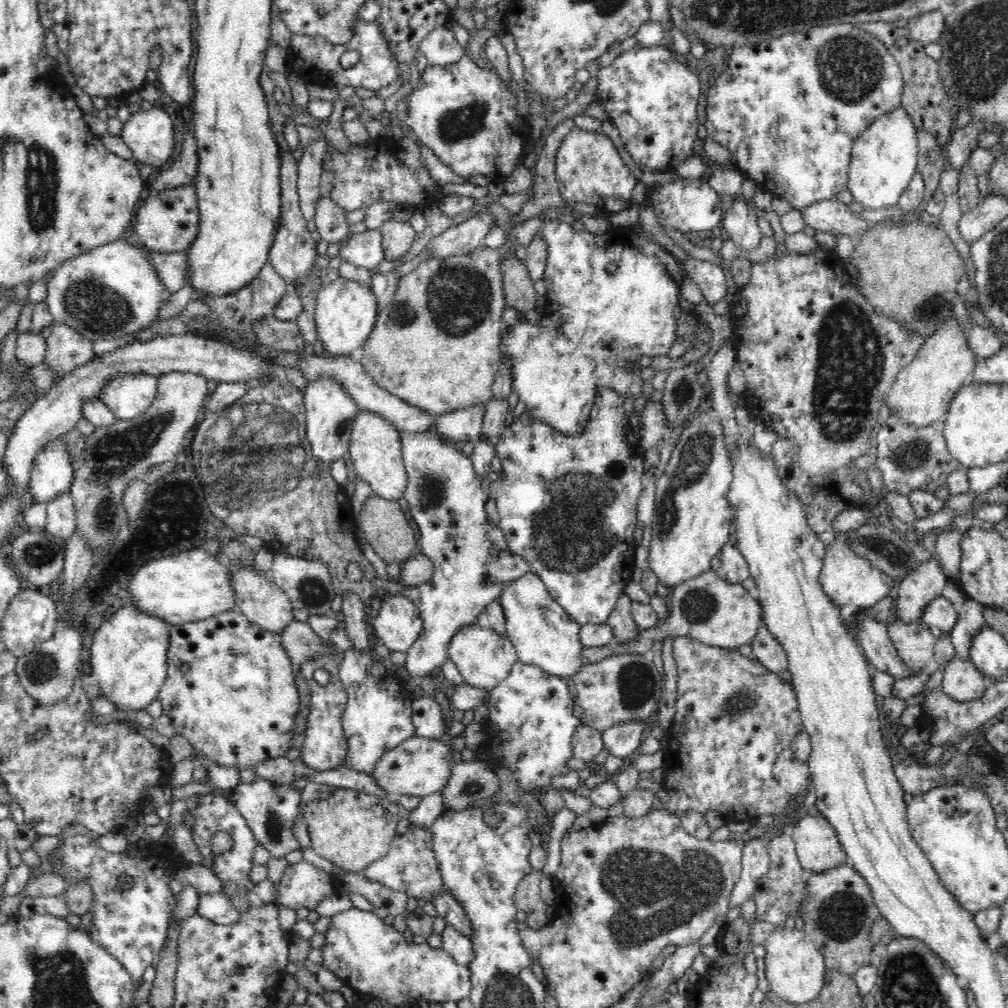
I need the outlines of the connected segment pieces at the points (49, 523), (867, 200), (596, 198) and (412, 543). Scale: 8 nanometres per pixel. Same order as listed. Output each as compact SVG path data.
M62 492L47 502L45 532L68 541L76 531L75 504L69 492Z
M900 107L879 116L861 132L854 141L848 169L847 189L856 202L867 210L886 210L899 204L901 194L917 172L917 130L910 116Z
M576 126L558 147L555 175L563 199L594 204L608 214L631 207L630 193L638 182L622 161L618 149L603 131L584 131Z
M371 494L364 502L359 515L356 516L355 524L364 532L364 538L368 544L386 563L398 562L402 564L412 557L412 552L418 544L414 531L408 525L398 501L394 499Z

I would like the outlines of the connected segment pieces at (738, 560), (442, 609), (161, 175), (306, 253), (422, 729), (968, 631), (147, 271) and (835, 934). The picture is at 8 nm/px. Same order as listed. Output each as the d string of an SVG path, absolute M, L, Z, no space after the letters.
M728 542L711 562L711 569L722 580L732 584L741 583L750 576L749 566L737 544Z
M435 430L420 432L399 432L401 451L407 483L403 497L408 504L412 519L420 529L420 548L430 557L433 575L428 582L418 586L407 586L401 593L414 601L422 617L423 630L418 640L407 652L404 667L416 680L431 675L434 668L448 660L447 648L454 633L466 625L477 622L477 616L487 609L492 600L499 600L502 589L510 582L519 579L530 571L530 564L518 554L510 551L502 529L492 525L484 506L489 499L489 486L500 478L501 473L491 472L486 480L475 473L472 461L463 449L445 441Z
M188 130L180 141L178 158L174 160L169 169L158 171L154 175L150 191L159 193L161 190L170 187L181 187L186 183L195 184L198 165L199 158L197 156L195 134Z
M291 149L281 152L281 209L280 222L274 235L274 242L268 253L268 262L274 266L274 271L287 283L294 284L298 280L306 280L308 274L314 268L316 258L317 235L309 231L306 219L299 205L299 194L297 191L298 162L294 159Z
M432 695L414 698L411 702L411 719L415 735L426 739L437 739L448 732L449 724L442 715L442 708Z
M966 596L962 610L958 612L956 624L949 634L956 656L959 658L969 659L972 638L985 625L982 609L983 605L980 602Z
M118 239L58 265L54 276L48 280L46 306L53 324L68 324L93 343L149 328L169 296L150 263L146 247L136 248Z
M842 864L826 872L814 873L808 880L806 891L808 891L807 899L800 905L799 916L805 922L806 934L822 953L826 968L832 968L842 974L854 975L858 968L870 964L870 954L873 948L868 936L875 923L880 920L881 914L871 895L870 886L859 872L848 864Z

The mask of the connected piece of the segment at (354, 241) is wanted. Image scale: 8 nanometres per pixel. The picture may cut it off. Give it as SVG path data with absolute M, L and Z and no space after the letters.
M367 229L353 234L339 250L341 261L364 269L374 269L385 260L382 235L379 229Z

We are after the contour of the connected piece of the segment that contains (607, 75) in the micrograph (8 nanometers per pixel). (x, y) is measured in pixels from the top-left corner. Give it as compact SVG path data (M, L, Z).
M664 44L635 45L610 64L600 68L597 102L618 128L623 146L642 172L674 172L674 166L686 162L698 140L698 72L689 62L670 51Z

